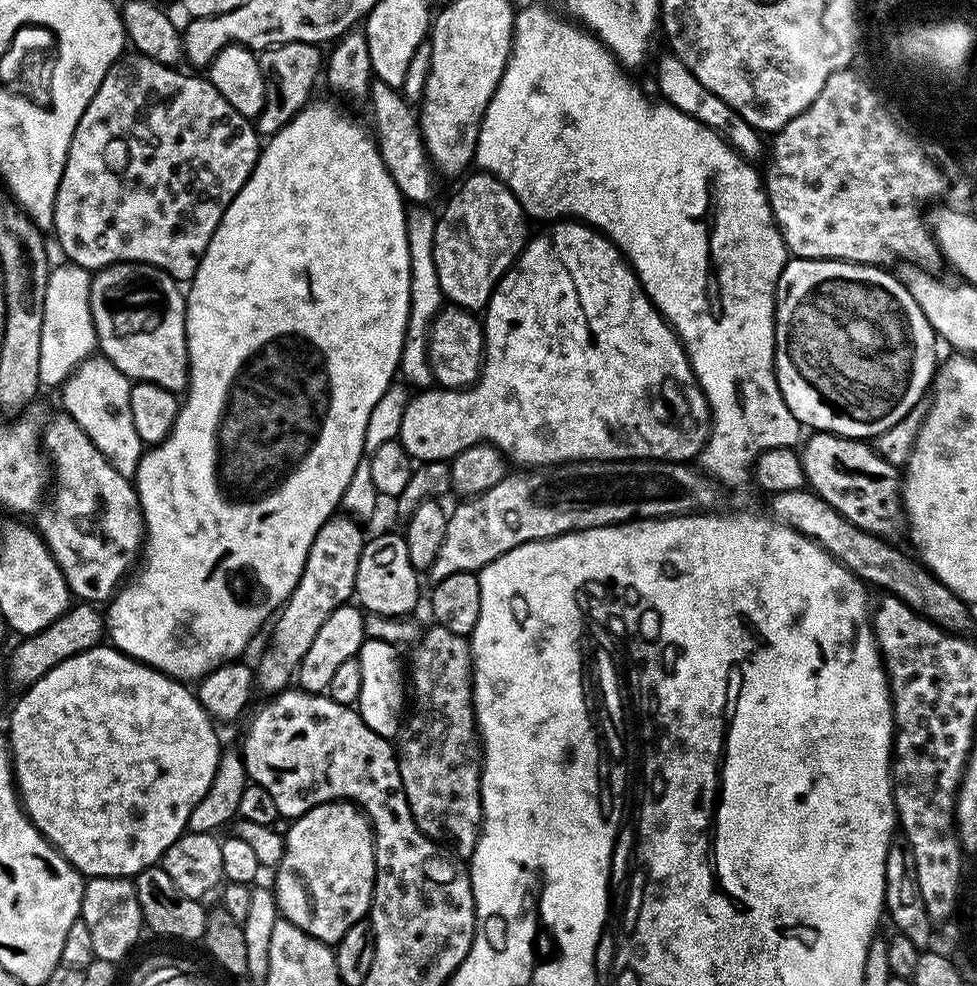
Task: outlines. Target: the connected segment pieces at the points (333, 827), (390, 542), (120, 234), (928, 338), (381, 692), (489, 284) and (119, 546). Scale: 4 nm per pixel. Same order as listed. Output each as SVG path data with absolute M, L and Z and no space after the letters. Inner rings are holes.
M351 802L319 804L306 814L295 817L290 832L283 836L284 853L276 863L274 893L279 915L298 930L334 946L350 926L361 923L372 907L372 888L376 884L376 845L368 817Z
M388 532L367 541L358 562L355 599L365 613L386 617L407 617L420 600L418 569L410 562L410 550L403 535Z
M125 54L113 64L112 68L102 78L102 86L98 86L98 94L90 98L90 106L82 114L78 126L74 130L74 138L68 143L68 157L64 173L58 186L58 194L52 211L51 227L56 228L56 240L65 252L67 259L80 268L99 270L108 268L111 264L135 262L137 264L153 264L167 272L177 282L188 282L198 270L200 256L206 250L222 214L230 206L230 202L242 190L244 183L250 178L256 160L260 157L262 147L261 137L258 135L253 121L246 119L218 90L212 81L200 74L187 76L184 72L175 72L175 67L160 64L148 56L139 54Z
M789 259L784 265L776 287L776 381L782 390L782 398L786 406L790 406L790 414L805 429L812 432L828 432L831 436L844 436L848 440L867 441L875 438L890 426L903 422L907 416L913 415L916 403L931 389L938 371L936 360L936 342L938 336L925 314L919 309L918 302L911 297L899 277L888 273L883 267L874 264L853 264L850 260L801 260Z
M365 639L354 657L358 662L358 674L362 682L354 707L360 713L362 722L366 722L374 734L385 738L399 737L402 713L405 711L406 668L400 665L400 652L401 649L390 641Z
M476 170L460 182L460 189L449 198L430 235L430 259L434 262L434 270L438 270L445 301L458 308L483 310L488 306L496 283L508 273L528 243L529 221L520 199L497 176Z
M66 414L59 415L50 417L45 422L44 428L42 424L42 448L43 451L44 448L48 451L48 460L52 463L56 493L48 505L45 503L35 513L34 519L37 524L35 527L44 540L49 554L56 560L56 565L64 575L69 593L80 602L104 602L129 575L141 551L143 517L140 515L140 500L136 497L133 481L118 470L114 470L114 466L100 453L98 446L90 442L86 430L82 430L82 426L74 422L74 418Z

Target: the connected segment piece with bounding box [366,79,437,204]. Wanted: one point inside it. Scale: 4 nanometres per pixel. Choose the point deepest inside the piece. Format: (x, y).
(395, 127)

